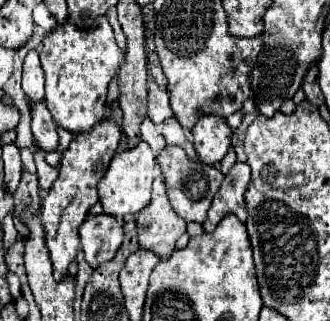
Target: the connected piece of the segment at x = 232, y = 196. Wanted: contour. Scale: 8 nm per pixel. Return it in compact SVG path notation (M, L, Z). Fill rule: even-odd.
M236 162L232 170L226 174L220 192L216 192L212 206L208 210L208 218L202 224L204 232L212 232L224 214L236 214L240 222L246 220L246 206L244 206L244 192L250 182L250 166L246 162Z

